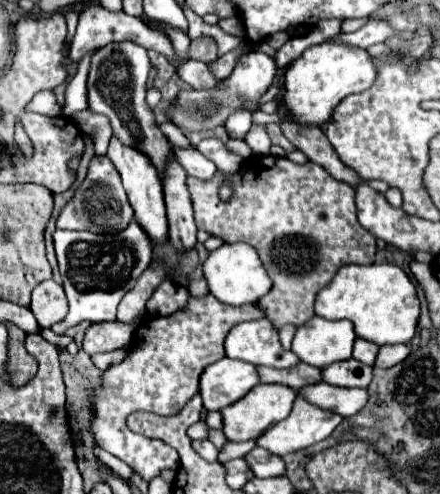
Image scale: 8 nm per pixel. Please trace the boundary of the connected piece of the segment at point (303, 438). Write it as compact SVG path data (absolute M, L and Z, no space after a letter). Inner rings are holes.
M298 395L294 405L292 405L290 415L284 421L280 421L278 425L270 427L262 437L258 437L258 445L262 445L264 449L270 449L270 453L282 457L286 453L294 453L294 451L306 449L318 441L324 441L326 437L332 435L332 431L340 425L340 421L342 421L340 415L326 411L326 409L320 409L320 407L312 405L310 401L306 401L302 395Z

